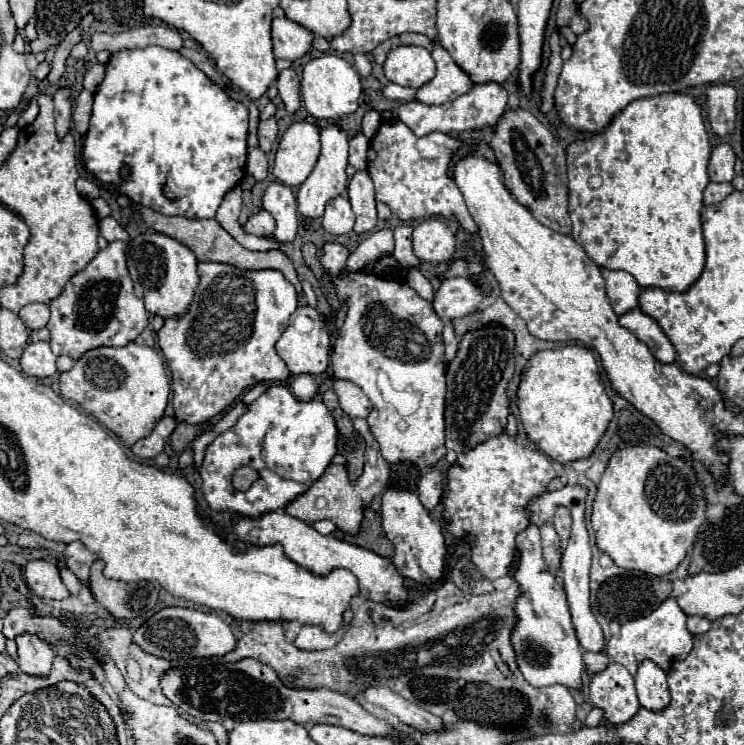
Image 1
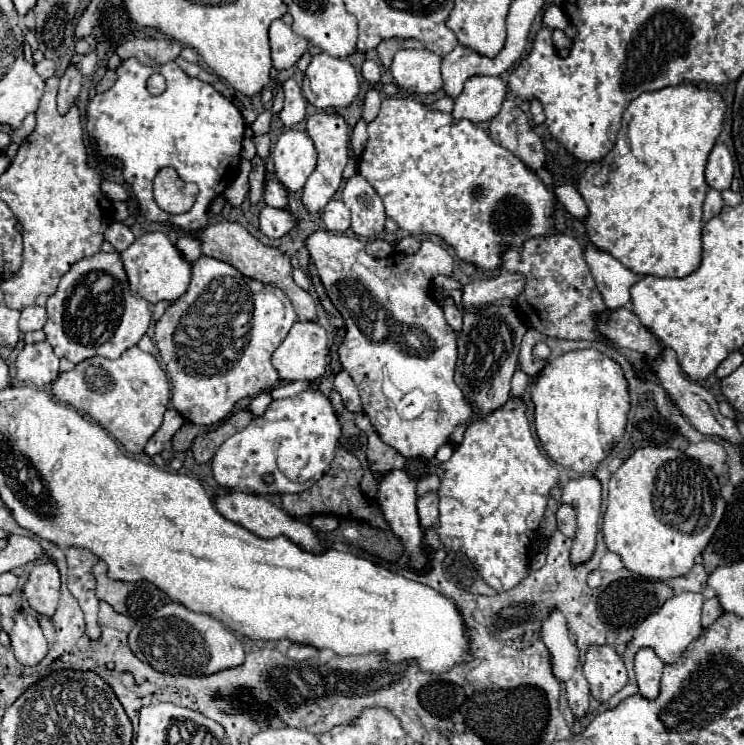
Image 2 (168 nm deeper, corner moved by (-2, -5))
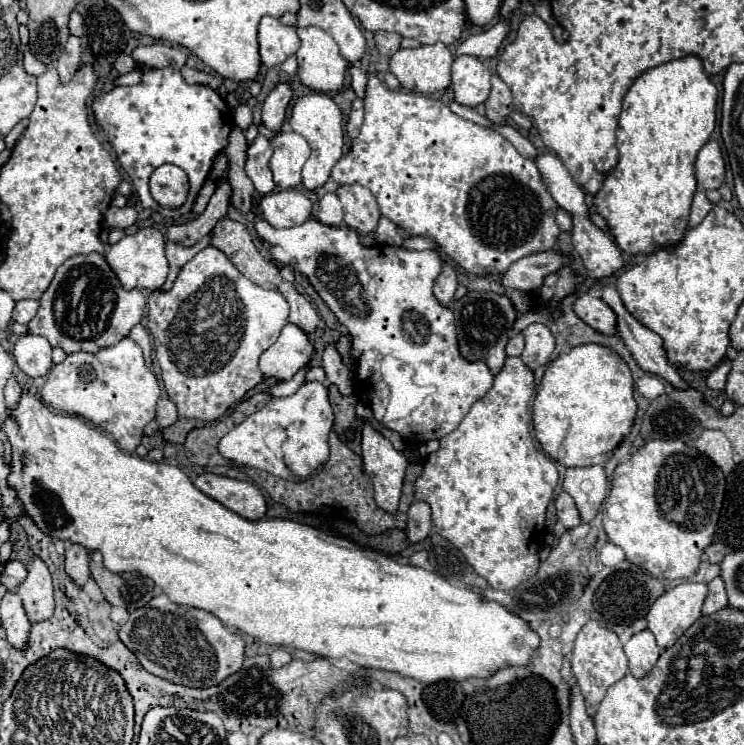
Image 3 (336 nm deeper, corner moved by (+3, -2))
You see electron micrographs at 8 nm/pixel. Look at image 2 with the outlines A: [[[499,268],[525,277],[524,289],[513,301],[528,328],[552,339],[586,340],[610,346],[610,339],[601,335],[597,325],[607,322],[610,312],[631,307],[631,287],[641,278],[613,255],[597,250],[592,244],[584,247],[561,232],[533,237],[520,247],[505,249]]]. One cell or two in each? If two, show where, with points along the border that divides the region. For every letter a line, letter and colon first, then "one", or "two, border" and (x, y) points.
A: two, border (585, 247), (584, 260), (604, 304), (610, 311)

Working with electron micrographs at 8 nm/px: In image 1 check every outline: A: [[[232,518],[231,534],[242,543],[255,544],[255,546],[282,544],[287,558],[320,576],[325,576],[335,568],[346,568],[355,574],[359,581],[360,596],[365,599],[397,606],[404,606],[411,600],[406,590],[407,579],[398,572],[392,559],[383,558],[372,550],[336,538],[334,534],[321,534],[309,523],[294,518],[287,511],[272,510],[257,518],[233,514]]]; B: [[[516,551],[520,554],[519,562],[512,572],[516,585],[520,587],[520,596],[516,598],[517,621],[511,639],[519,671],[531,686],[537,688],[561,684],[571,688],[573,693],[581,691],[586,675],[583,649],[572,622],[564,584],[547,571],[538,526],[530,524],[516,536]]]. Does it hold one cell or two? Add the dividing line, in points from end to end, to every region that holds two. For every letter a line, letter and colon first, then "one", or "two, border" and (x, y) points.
A: one
B: one

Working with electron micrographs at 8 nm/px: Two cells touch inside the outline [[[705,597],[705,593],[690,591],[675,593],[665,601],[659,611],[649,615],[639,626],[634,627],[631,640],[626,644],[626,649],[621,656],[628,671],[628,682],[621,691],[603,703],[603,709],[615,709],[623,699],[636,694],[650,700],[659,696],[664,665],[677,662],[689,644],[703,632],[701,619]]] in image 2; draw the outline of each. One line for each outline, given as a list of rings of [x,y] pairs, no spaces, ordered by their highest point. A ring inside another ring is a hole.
[[[690,591],[675,593],[668,601],[665,601],[659,611],[656,611],[653,615],[649,615],[639,626],[634,627],[631,640],[626,644],[626,649],[621,656],[628,671],[628,682],[623,686],[621,691],[618,691],[615,696],[611,696],[611,699],[603,703],[603,709],[615,709],[623,699],[638,694],[638,685],[634,670],[634,659],[637,651],[648,647],[649,650],[654,651],[657,658],[664,665],[673,664],[683,656],[689,644],[703,632],[704,627],[702,626],[701,619],[702,605],[705,597],[705,593],[692,593]]]
[[[648,647],[637,651],[634,659],[634,670],[638,685],[638,694],[645,699],[653,700],[659,696],[664,663]]]

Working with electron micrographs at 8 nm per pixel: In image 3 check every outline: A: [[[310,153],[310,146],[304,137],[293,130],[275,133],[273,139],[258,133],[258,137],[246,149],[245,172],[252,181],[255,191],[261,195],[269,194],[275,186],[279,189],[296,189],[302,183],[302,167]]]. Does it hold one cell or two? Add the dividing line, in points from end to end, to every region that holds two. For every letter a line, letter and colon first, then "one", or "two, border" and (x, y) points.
A: two, border (271, 139), (273, 151), (269, 158), (268, 167), (275, 185)

